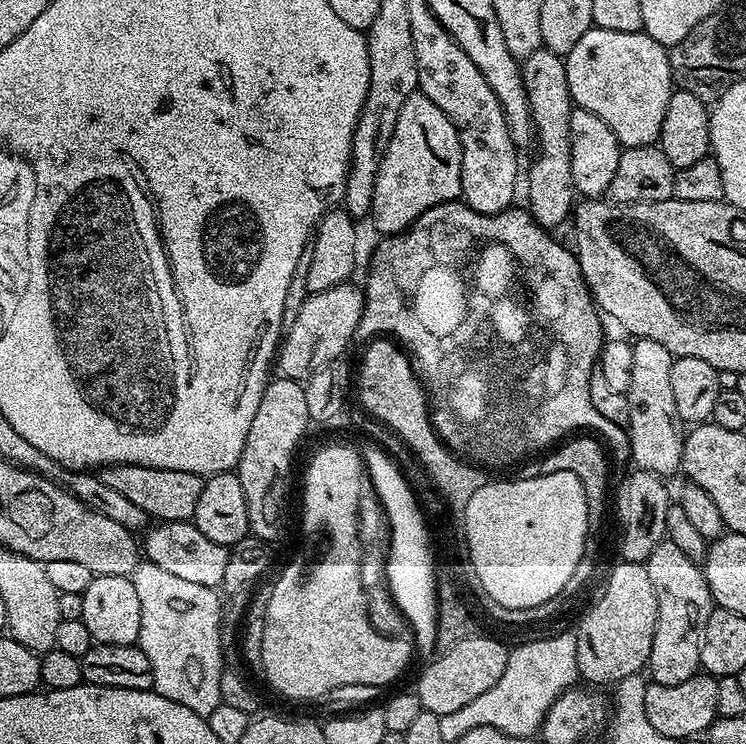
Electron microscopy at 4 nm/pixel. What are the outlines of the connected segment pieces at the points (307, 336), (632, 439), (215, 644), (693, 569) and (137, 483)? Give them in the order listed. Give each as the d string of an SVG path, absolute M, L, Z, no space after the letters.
M349 282L339 284L330 290L313 292L302 302L302 310L298 310L298 318L294 321L294 326L286 329L286 335L278 348L278 368L279 375L286 380L299 380L306 382L315 372L323 372L327 364L332 364L335 360L341 359L348 348L348 343L353 343L356 327L362 318L364 309L364 293L359 287L355 288L355 283Z
M637 339L632 344L634 363L630 386L626 393L630 402L630 422L627 426L628 441L632 447L631 463L637 469L669 478L681 471L680 459L684 449L685 429L674 406L674 393L670 387L670 370L674 357L666 346L653 340Z
M142 562L131 575L134 590L138 590L138 602L142 602L142 626L138 647L150 658L150 666L154 670L152 688L162 698L170 698L170 702L178 702L194 714L207 716L220 702L222 674L226 664L220 659L220 600L213 589L197 586L195 582L186 582L174 574L166 574L157 564Z
M664 539L654 546L646 561L650 574L650 586L654 586L654 598L658 602L658 614L654 626L654 638L650 646L647 671L652 671L651 679L662 686L678 686L686 678L697 675L700 667L700 639L702 630L714 611L714 601L710 586L704 577L704 569L690 562L674 542Z
M110 464L99 469L98 475L106 486L118 490L134 506L142 506L144 513L156 522L191 521L205 482L205 477L186 470L162 470L141 464Z

